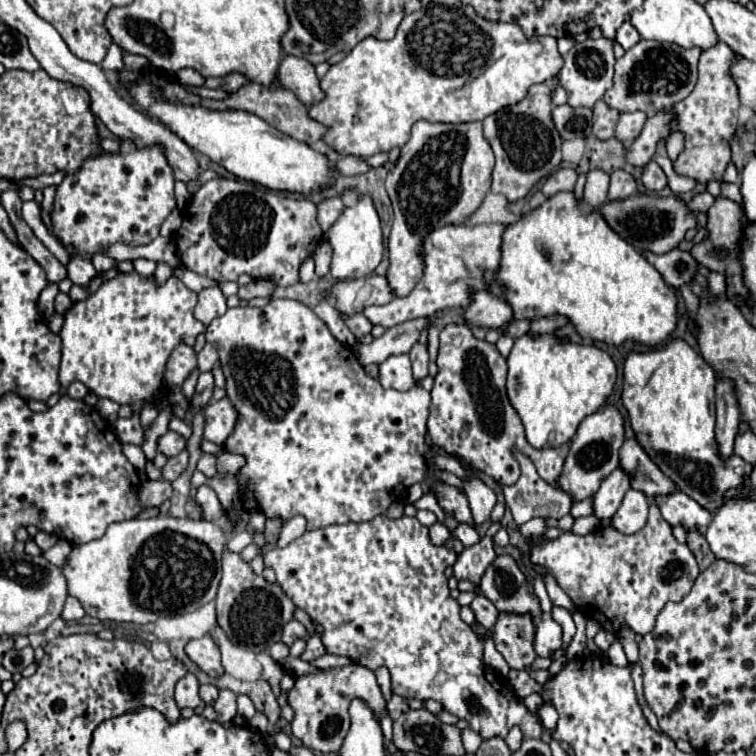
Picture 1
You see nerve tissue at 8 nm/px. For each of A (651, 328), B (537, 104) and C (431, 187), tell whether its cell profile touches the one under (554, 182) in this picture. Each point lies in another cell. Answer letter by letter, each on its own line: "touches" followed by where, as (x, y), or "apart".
A: touches (559, 192)
B: touches (553, 172)
C: apart

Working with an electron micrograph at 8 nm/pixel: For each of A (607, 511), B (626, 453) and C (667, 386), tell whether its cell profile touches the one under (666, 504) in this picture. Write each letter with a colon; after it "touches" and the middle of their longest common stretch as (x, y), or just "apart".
A: apart
B: touches (665, 493)
C: touches (696, 501)

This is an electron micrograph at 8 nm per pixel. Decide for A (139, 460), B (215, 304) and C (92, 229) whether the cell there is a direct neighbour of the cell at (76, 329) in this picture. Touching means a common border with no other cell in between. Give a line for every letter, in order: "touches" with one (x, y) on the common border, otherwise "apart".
A: touches (132, 443)
B: touches (194, 315)
C: apart

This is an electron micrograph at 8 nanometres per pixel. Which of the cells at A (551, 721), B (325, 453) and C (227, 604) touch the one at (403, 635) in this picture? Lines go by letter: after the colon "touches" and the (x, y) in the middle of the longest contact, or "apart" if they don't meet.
A: touches (544, 726)
B: touches (346, 524)
C: touches (286, 594)

